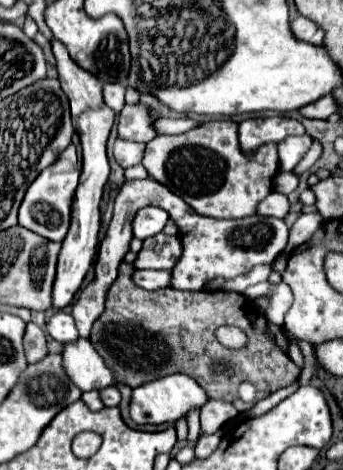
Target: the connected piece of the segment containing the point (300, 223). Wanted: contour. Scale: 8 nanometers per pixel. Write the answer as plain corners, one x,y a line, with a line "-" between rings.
302,213
302,215
294,221
294,225
290,227
288,245
284,247
284,251
280,253
280,257
282,257
282,255
288,255
290,251
294,251
300,243
306,243
306,241
312,237
312,233
320,227
320,223
322,223
320,213

